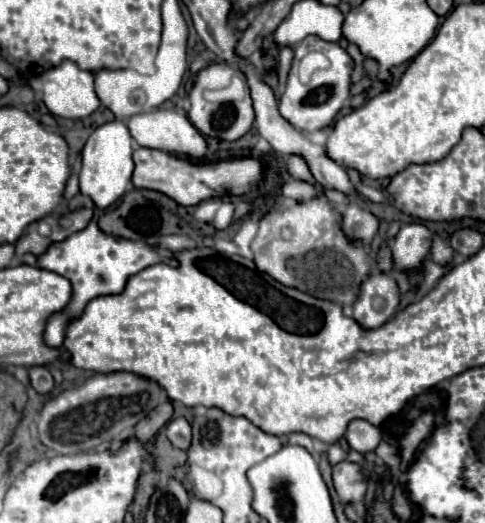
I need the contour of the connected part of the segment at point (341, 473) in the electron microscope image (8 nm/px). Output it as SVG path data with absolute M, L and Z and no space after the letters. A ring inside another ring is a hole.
M342 461L332 469L334 489L344 505L360 505L366 495L366 481L360 465Z

